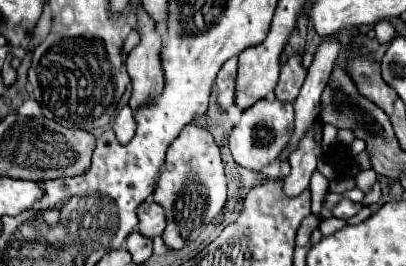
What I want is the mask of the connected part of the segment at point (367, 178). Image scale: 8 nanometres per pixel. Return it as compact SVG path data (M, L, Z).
M372 168L367 170L360 170L354 179L356 186L364 193L367 193L377 181L377 174Z

